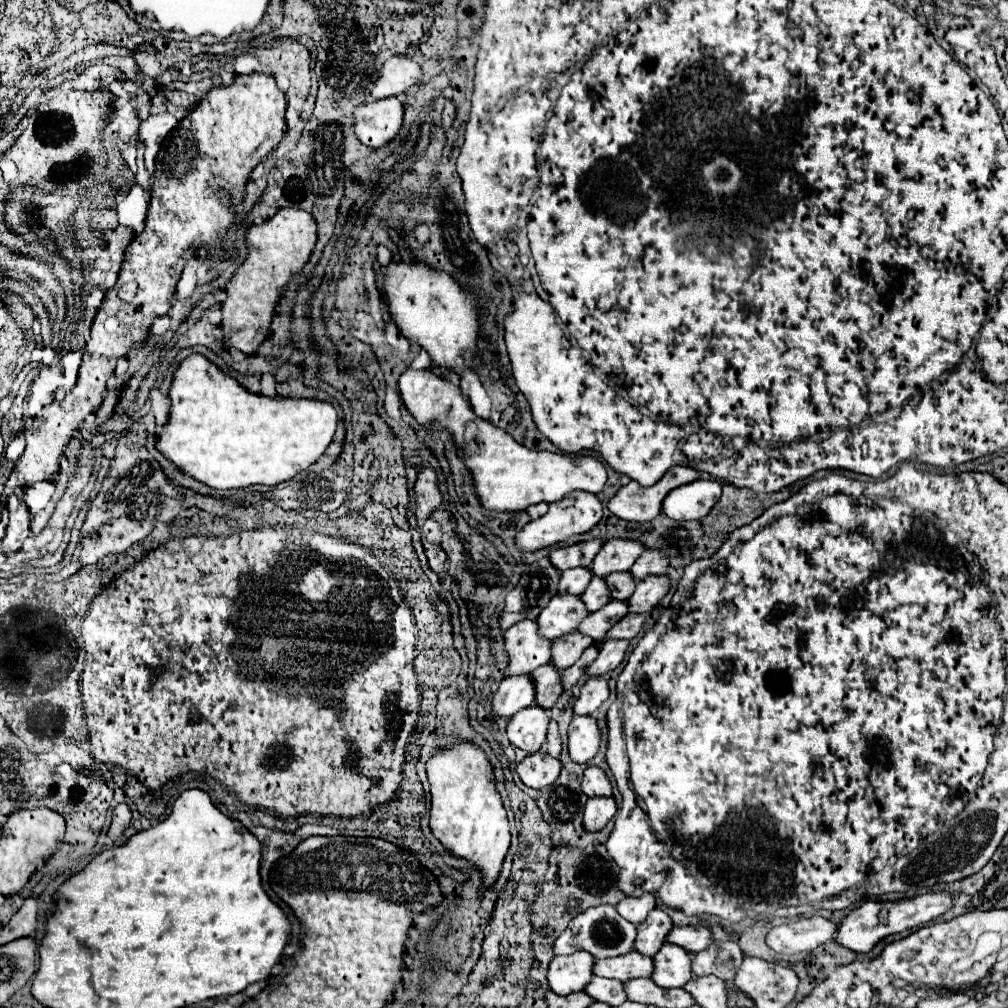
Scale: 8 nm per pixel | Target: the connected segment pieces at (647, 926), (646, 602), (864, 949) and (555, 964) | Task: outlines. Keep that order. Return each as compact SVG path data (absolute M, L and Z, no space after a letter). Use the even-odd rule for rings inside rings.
M655 908L647 920L643 924L637 926L637 938L633 948L643 954L643 956L655 956L655 952L663 946L663 936L667 936L667 932L673 928L669 916Z
M655 576L655 578L647 578L643 582L637 582L635 592L631 594L631 598L627 598L629 612L633 612L633 614L651 612L653 606L657 606L659 600L667 594L667 590L669 590L667 576Z
M927 892L909 900L899 900L899 902L863 902L859 908L851 910L837 926L835 932L835 942L843 948L849 948L853 952L859 954L869 954L871 948L893 934L901 934L905 930L923 926L927 922L933 922L935 918L939 918L947 908L951 908L953 896L949 892Z
M575 952L575 956L559 956L559 960L551 960L547 982L549 988L557 996L567 996L571 992L583 990L583 986L591 980L595 958L587 956L587 952Z

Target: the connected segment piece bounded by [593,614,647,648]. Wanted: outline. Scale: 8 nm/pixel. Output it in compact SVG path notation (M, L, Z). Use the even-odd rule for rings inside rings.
M631 614L623 616L603 638L593 640L593 646L599 648L607 640L633 640L639 634L645 618L647 618L647 614L643 614L643 616L631 616Z

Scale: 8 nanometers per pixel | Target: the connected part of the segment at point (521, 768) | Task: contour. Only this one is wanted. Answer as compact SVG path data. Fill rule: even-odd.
M535 752L525 756L521 762L517 762L515 772L519 774L525 786L541 790L547 784L553 784L557 780L561 772L561 764L557 758L551 758L545 752Z

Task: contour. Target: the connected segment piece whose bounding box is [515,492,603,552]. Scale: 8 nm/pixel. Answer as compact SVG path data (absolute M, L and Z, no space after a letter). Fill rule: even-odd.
M571 492L563 500L549 504L549 512L521 528L521 532L515 536L515 546L519 552L537 552L541 548L549 548L557 542L567 540L575 534L589 532L603 516L603 504L597 496L591 496L589 492Z

